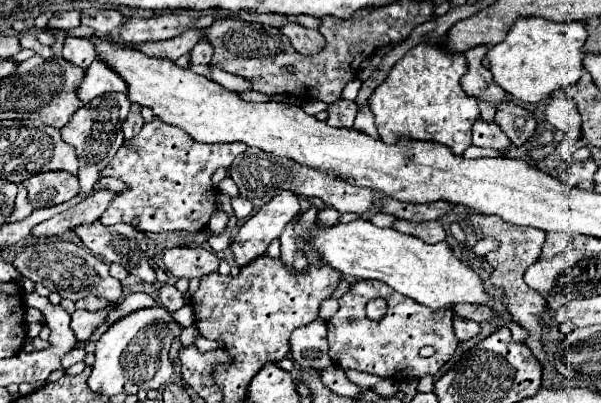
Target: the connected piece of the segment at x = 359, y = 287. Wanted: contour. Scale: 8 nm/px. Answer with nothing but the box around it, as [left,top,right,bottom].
[327,279,459,381]

